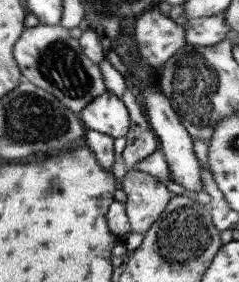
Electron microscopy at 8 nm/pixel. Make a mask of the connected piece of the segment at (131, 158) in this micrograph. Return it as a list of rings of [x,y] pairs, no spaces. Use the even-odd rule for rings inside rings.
[[[128,88],[121,98],[129,113],[129,130],[126,134],[127,143],[122,153],[127,166],[137,168],[138,162],[147,158],[158,149],[158,138],[145,116],[145,108],[139,103]]]

